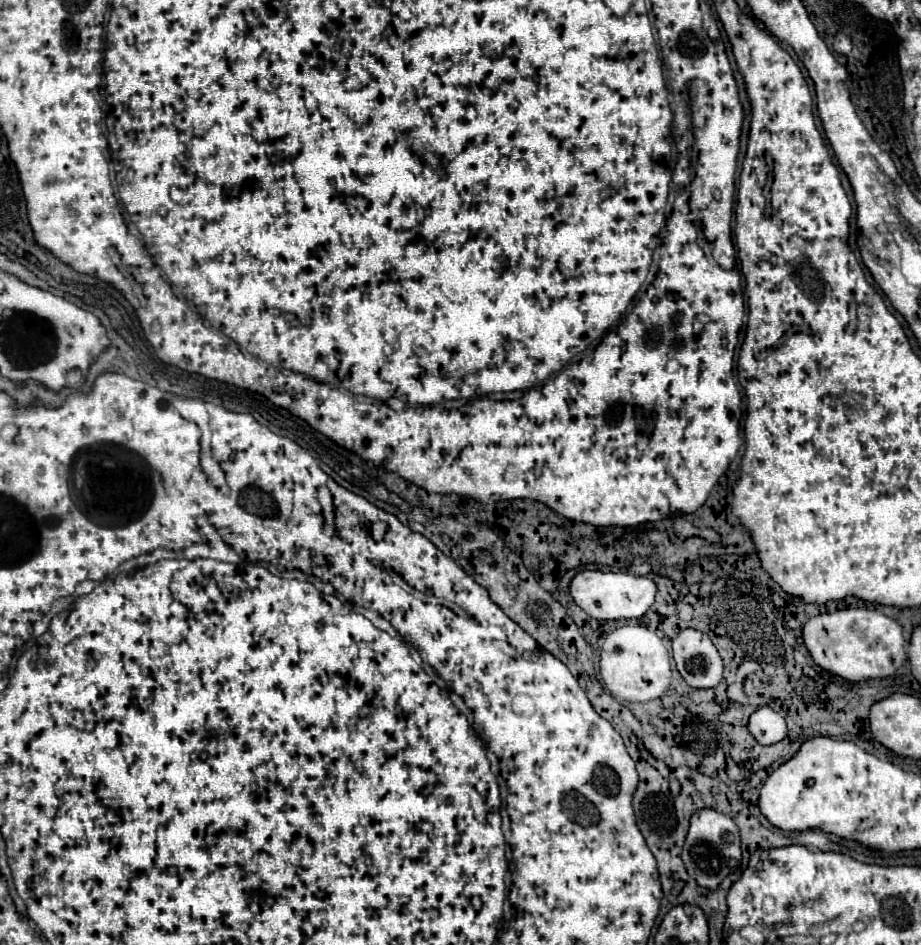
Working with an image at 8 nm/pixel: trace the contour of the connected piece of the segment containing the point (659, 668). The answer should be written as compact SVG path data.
M624 625L604 639L600 651L600 675L606 689L620 701L646 703L658 699L670 685L670 655L662 639L644 625Z

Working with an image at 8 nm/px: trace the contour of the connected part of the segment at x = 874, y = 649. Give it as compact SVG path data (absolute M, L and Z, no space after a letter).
M842 609L812 617L802 629L802 639L816 665L850 683L886 679L902 667L904 659L902 627L876 609Z

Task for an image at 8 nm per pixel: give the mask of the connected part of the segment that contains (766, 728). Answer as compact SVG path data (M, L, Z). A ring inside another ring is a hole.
M760 707L750 715L748 731L760 745L774 745L786 737L786 721L778 711Z

